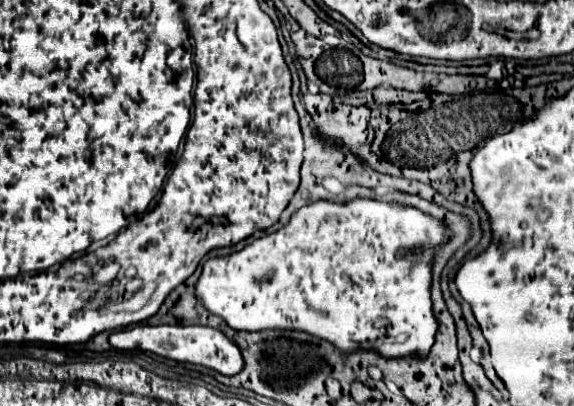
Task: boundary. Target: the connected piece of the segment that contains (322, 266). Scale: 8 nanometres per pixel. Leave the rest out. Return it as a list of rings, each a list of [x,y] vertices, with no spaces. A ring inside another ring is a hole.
[[[353,199],[345,205],[339,205],[339,203],[333,203],[333,201],[319,201],[319,203],[313,203],[313,205],[307,205],[307,207],[299,209],[297,213],[293,213],[287,227],[281,227],[279,231],[257,239],[255,243],[247,245],[243,251],[233,253],[229,257],[207,259],[205,265],[203,265],[203,273],[197,281],[197,295],[201,297],[203,305],[211,313],[223,317],[237,331],[301,329],[301,331],[307,331],[311,335],[325,337],[327,341],[335,343],[337,349],[341,349],[343,353],[353,351],[357,347],[363,347],[363,349],[375,349],[383,357],[401,357],[401,355],[409,355],[409,353],[417,353],[417,355],[423,357],[425,353],[429,353],[429,349],[433,345],[435,331],[437,331],[437,319],[433,317],[433,311],[431,311],[431,293],[429,293],[431,265],[429,265],[429,261],[433,259],[435,249],[445,245],[445,243],[447,243],[445,225],[441,221],[433,221],[433,217],[429,217],[429,215],[425,215],[425,213],[413,209],[413,207],[393,205],[393,203],[373,201],[373,199]]]

